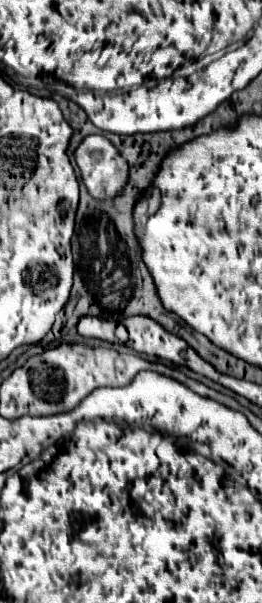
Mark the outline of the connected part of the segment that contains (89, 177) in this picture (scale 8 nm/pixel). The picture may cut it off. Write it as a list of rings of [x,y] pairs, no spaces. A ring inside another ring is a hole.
[[[94,134],[84,136],[74,150],[74,158],[82,182],[94,198],[114,198],[126,184],[128,164],[108,138]]]

